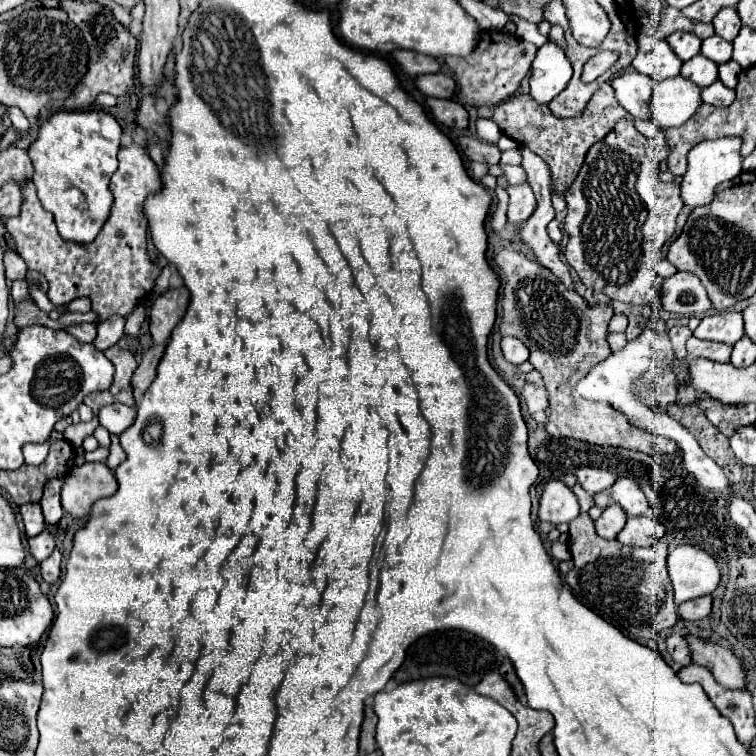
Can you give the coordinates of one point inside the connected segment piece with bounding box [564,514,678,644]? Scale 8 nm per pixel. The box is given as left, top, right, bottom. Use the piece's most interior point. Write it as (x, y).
(629, 587)

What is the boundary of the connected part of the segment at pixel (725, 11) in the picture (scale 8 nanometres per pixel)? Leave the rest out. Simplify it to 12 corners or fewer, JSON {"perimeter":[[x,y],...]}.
{"perimeter":[[722,8],[712,24],[716,34],[734,40],[742,26],[736,8]]}

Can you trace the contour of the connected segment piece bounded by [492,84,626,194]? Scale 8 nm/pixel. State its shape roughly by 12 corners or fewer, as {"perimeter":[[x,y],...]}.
{"perimeter":[[604,84],[584,116],[554,118],[516,94],[496,106],[502,134],[548,164],[552,192],[624,116]]}

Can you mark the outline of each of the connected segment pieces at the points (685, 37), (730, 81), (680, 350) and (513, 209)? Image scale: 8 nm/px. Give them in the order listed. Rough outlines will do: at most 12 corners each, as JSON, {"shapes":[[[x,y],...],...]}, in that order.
{"shapes":[[[690,32],[666,38],[676,56],[686,62],[700,54],[702,40]],[[734,60],[718,66],[718,78],[728,88],[736,88],[740,64]],[[672,326],[668,330],[674,354],[686,356],[688,326]],[[528,184],[508,186],[508,220],[528,220],[536,208]]]}

